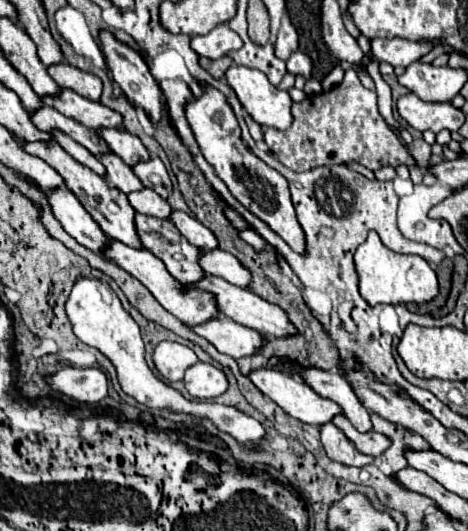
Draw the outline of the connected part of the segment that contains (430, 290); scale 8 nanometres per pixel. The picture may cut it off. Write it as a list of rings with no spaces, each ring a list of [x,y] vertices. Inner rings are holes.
[[[369,232],[367,240],[355,252],[355,266],[359,274],[359,292],[371,304],[423,304],[437,296],[437,276],[431,266],[415,254],[397,254],[383,246],[377,232]]]

